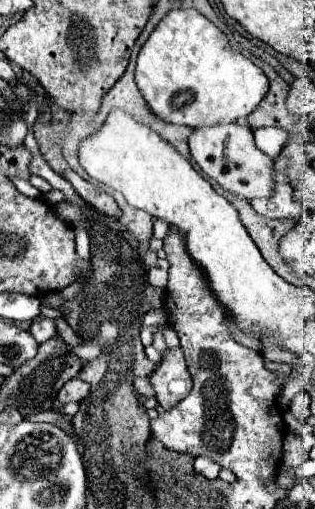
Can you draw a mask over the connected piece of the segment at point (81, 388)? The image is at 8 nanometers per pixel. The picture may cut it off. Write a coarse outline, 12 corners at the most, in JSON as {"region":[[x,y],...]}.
{"region":[[80,377],[70,379],[58,393],[60,403],[80,403],[90,385]]}

